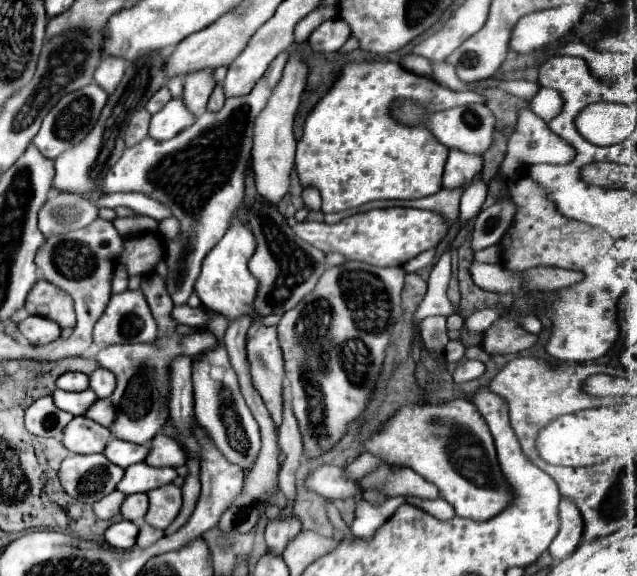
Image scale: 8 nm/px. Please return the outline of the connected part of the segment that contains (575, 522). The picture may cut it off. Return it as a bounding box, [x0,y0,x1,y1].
[548,498,584,560]

